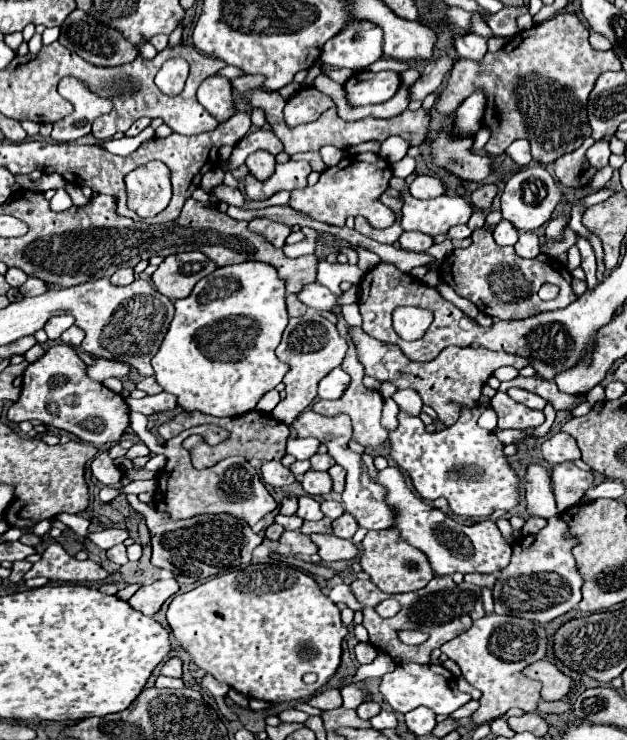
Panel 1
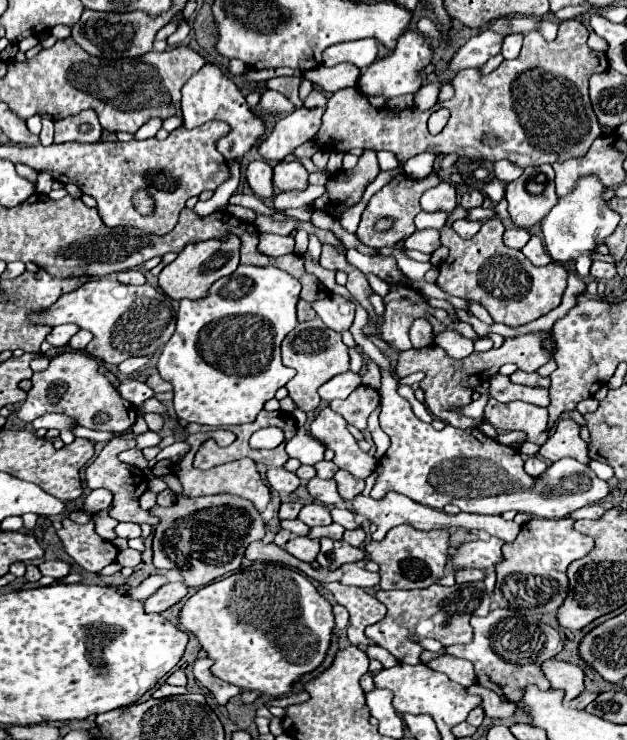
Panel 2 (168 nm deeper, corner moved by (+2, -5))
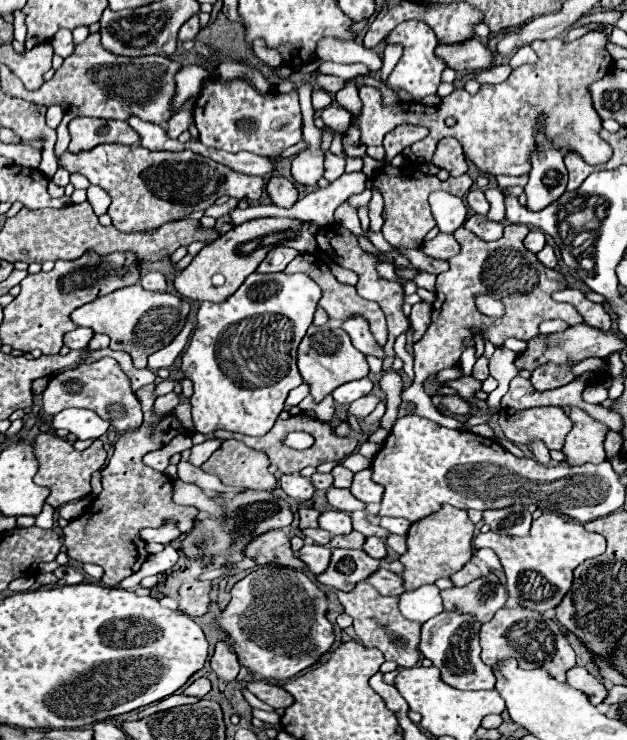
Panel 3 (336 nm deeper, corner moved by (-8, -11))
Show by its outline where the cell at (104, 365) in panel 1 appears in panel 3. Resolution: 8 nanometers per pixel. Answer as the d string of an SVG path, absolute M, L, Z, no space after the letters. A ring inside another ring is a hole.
M186 324L184 330L174 338L174 342L170 342L166 348L154 352L150 358L148 358L148 368L150 370L160 370L160 368L170 368L172 362L178 358L178 354L184 350L186 342L188 342L188 336L192 332L192 324Z

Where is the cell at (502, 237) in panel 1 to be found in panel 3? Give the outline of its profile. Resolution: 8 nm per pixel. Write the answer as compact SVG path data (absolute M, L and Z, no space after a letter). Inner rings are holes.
M532 230L532 232L528 232L528 236L524 238L524 246L530 250L530 252L540 252L542 248L544 248L544 244L546 244L546 240L544 240L544 234L540 232L540 230Z

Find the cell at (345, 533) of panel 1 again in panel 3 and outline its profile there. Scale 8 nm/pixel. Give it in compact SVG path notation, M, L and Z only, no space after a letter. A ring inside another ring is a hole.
M370 536L370 538L366 538L366 542L364 542L364 552L370 554L372 558L382 560L382 558L386 556L386 544L384 544L380 538Z

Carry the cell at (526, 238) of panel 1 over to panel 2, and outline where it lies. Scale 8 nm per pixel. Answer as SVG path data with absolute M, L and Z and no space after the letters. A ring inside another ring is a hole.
M532 236L530 242L522 248L522 252L524 252L524 256L526 256L534 266L544 266L544 264L552 262L552 258L546 254L544 244L542 244L542 240L540 240L538 236Z

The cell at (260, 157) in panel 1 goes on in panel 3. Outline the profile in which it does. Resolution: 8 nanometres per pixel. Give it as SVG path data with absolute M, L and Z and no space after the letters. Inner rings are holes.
M270 176L266 180L266 192L272 198L272 202L282 208L290 208L298 200L296 186L284 176Z

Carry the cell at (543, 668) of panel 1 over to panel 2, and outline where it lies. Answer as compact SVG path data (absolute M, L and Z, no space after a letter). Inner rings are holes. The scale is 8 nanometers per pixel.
M556 658L542 664L546 678L550 680L552 688L562 688L566 692L566 702L574 700L584 690L584 672L578 664L560 662Z

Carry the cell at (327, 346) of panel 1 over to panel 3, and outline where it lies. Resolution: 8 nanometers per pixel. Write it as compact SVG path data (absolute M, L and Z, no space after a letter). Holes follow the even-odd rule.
M324 324L320 328L310 326L306 336L302 338L302 342L298 346L298 370L304 378L304 382L310 386L310 396L318 404L338 386L364 378L368 374L368 362L362 352L352 348L350 336L340 326Z

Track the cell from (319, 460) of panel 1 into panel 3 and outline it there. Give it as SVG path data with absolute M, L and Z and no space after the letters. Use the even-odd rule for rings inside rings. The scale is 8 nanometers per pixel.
M338 464L338 466L332 470L332 476L334 476L334 486L338 486L338 488L350 488L354 474L352 474L348 468L344 468L342 464Z

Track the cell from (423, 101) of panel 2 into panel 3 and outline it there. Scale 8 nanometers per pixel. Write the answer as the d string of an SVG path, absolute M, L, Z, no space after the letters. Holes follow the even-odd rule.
M494 64L486 70L478 70L472 74L472 78L480 84L498 84L498 82L504 82L508 76L510 76L512 68L510 64Z

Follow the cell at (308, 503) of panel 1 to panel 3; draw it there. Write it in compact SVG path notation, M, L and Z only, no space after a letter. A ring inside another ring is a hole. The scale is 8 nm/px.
M340 510L322 512L320 518L318 518L318 524L320 524L322 530L330 532L332 536L334 536L334 534L348 534L348 532L352 530L348 512L340 512Z

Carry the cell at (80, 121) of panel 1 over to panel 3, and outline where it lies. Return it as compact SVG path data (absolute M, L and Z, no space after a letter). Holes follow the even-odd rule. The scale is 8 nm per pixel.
M74 118L68 124L72 142L68 146L70 152L90 150L104 142L116 144L138 144L138 134L128 126L128 122L120 120L102 120L102 118Z

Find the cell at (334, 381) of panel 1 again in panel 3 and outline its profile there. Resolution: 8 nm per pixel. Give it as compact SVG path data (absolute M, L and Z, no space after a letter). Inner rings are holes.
M360 378L360 380L354 380L354 382L346 382L342 386L338 386L332 396L338 404L352 404L354 400L370 394L372 390L372 382L370 378Z

